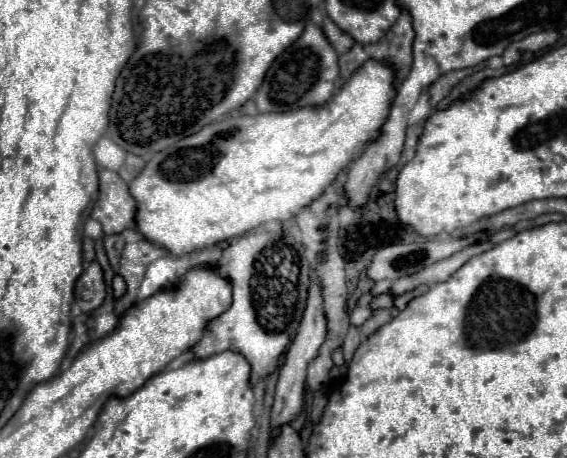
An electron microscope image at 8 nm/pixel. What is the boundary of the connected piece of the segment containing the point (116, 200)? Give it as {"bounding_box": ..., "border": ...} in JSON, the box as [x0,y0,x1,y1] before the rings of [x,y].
{"bounding_box":[91,169,135,235],"border":[[[99,169],[99,199],[91,211],[91,217],[103,225],[105,235],[135,229],[135,199],[129,193],[127,183],[107,169]]]}

